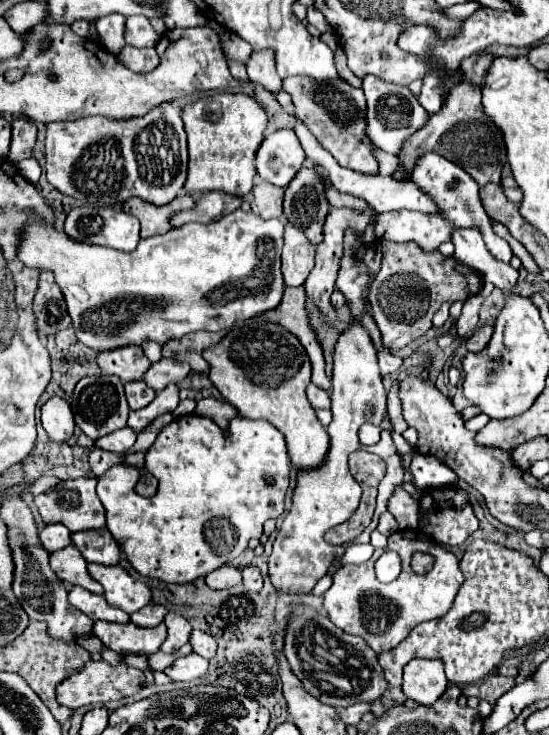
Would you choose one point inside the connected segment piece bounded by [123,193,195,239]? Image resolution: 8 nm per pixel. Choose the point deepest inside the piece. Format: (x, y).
(155, 220)

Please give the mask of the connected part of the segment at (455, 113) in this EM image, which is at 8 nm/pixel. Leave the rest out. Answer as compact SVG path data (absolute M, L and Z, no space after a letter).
M459 83L457 87L453 87L441 111L433 113L419 131L415 131L413 135L409 135L409 139L405 139L397 155L403 167L393 175L397 175L397 179L411 179L415 163L425 153L431 153L431 151L465 167L465 171L479 183L479 187L485 187L485 183L497 183L497 185L501 183L499 181L501 165L507 163L505 145L501 139L501 131L483 113L481 87L475 87L469 83Z

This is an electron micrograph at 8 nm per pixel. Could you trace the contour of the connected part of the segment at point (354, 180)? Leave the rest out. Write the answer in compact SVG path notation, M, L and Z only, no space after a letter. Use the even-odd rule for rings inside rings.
M255 83L255 99L259 103L262 102L268 114L274 115L276 125L291 128L297 133L297 137L299 137L299 141L301 141L301 147L303 147L303 151L305 151L305 155L307 155L307 159L313 161L313 163L317 163L317 165L321 165L321 169L327 173L331 185L333 185L337 191L365 199L377 213L397 211L397 209L413 209L413 211L425 211L425 213L435 213L435 211L437 211L435 203L433 203L415 183L411 183L411 181L397 181L397 179L393 179L393 177L381 177L381 175L361 175L361 173L357 173L357 171L349 171L349 169L345 169L345 167L339 167L339 163L333 159L333 155L331 155L329 151L325 151L325 149L317 143L317 139L307 131L307 127L294 115L283 111L275 96L261 87L261 85Z

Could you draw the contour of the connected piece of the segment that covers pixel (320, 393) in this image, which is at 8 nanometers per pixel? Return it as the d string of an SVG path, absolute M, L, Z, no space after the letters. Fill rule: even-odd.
M313 383L307 387L307 399L313 409L329 409L329 393L325 389L315 387Z

